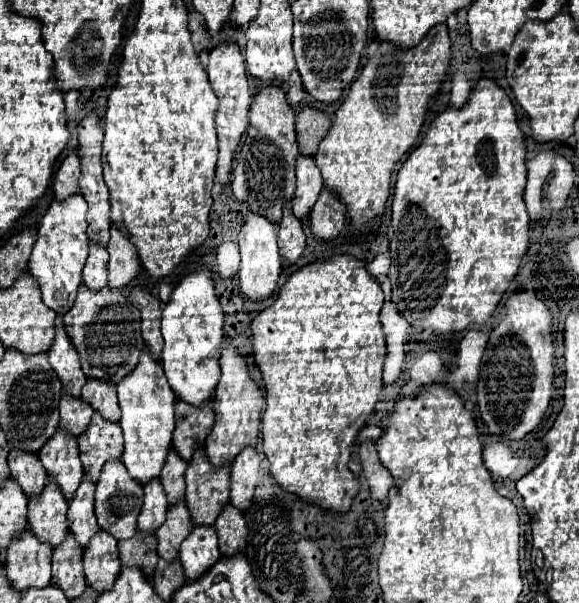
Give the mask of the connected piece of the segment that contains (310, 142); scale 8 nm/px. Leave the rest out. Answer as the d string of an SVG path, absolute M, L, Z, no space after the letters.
M310 106L300 108L296 114L296 134L302 156L314 156L320 140L326 138L330 130L330 120L324 112L318 112Z

